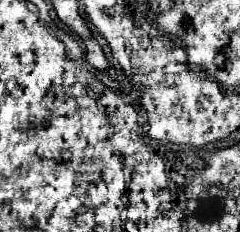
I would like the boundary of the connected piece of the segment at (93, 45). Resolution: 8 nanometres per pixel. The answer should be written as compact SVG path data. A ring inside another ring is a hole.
M87 31L85 35L81 35L81 37L83 37L85 45L87 45L87 49L85 49L85 57L87 57L89 65L95 67L95 69L101 69L101 71L109 69L109 61L107 61L107 57L105 57L103 49L99 47L99 43L97 43L95 39L89 37L89 31ZM89 39L91 39L91 43L89 43Z

